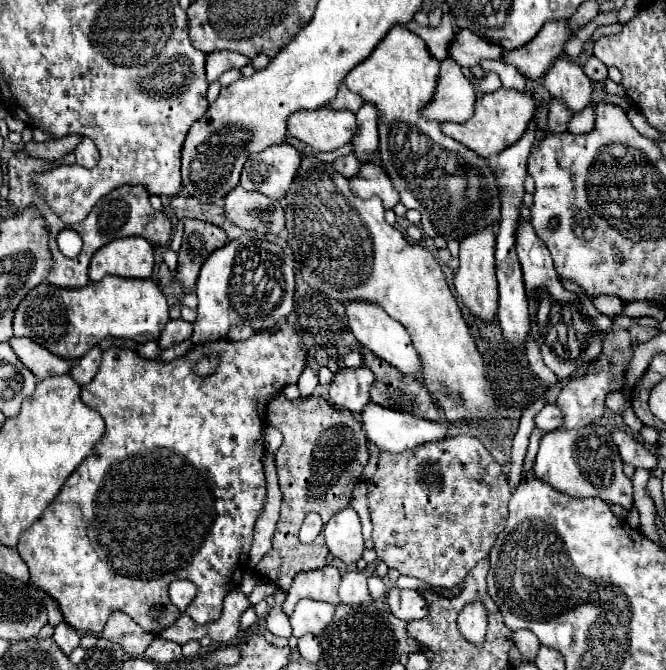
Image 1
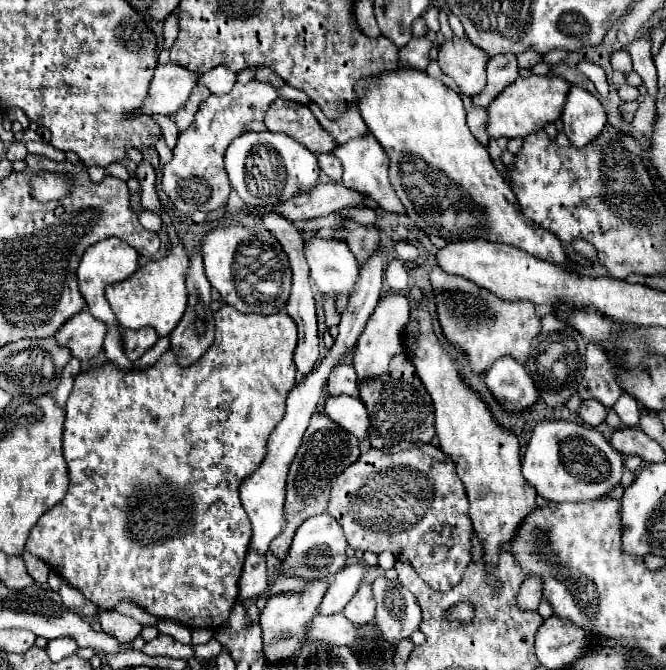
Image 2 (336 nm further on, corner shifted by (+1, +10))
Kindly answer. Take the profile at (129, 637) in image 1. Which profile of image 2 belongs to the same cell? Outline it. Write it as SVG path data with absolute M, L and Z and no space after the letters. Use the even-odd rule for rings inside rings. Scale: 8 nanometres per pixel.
M107 610L99 614L99 622L101 622L101 630L105 634L115 636L119 642L133 642L141 632L141 624L137 624L129 616L121 616L115 610Z

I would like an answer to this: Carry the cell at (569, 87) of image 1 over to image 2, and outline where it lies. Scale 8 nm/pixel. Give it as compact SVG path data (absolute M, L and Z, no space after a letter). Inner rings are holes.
M571 86L563 106L563 130L573 146L589 144L607 124L607 114L601 102L587 90Z

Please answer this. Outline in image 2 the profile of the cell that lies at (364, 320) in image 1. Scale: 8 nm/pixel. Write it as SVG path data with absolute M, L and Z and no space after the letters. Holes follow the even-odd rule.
M313 236L305 242L305 256L319 292L335 296L353 292L359 278L359 266L345 242Z

